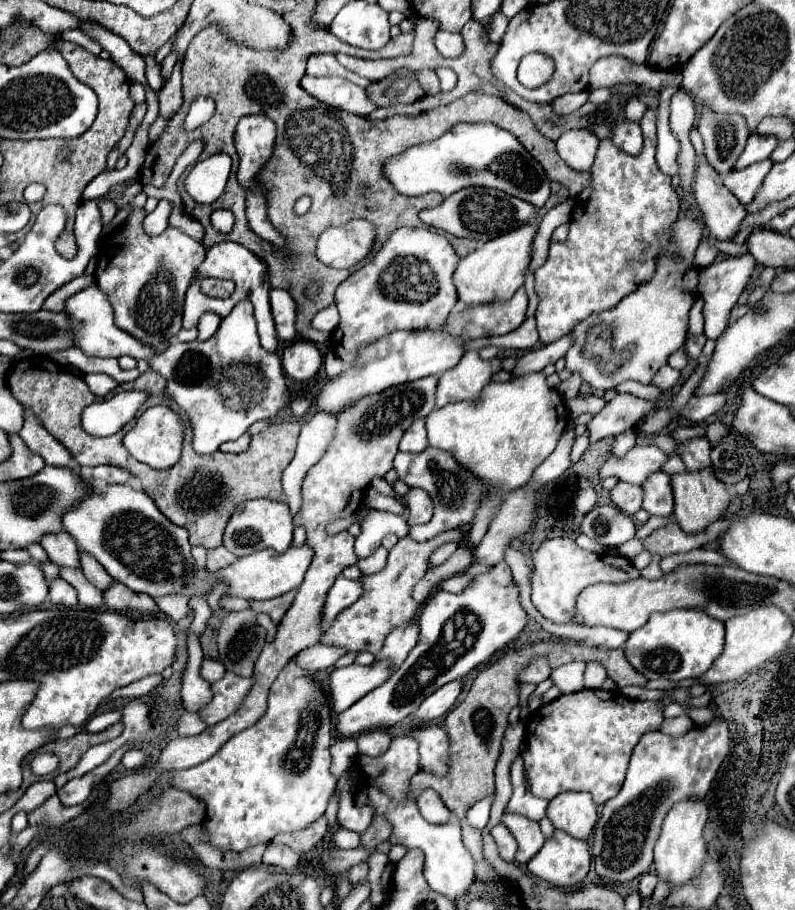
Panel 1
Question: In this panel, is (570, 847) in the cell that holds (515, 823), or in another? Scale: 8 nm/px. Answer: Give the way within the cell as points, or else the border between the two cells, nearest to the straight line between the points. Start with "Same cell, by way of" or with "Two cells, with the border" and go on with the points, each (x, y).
Two cells, with the border (525, 867), (526, 864), (541, 850), (541, 847), (543, 847), (543, 845), (545, 844), (546, 838)

